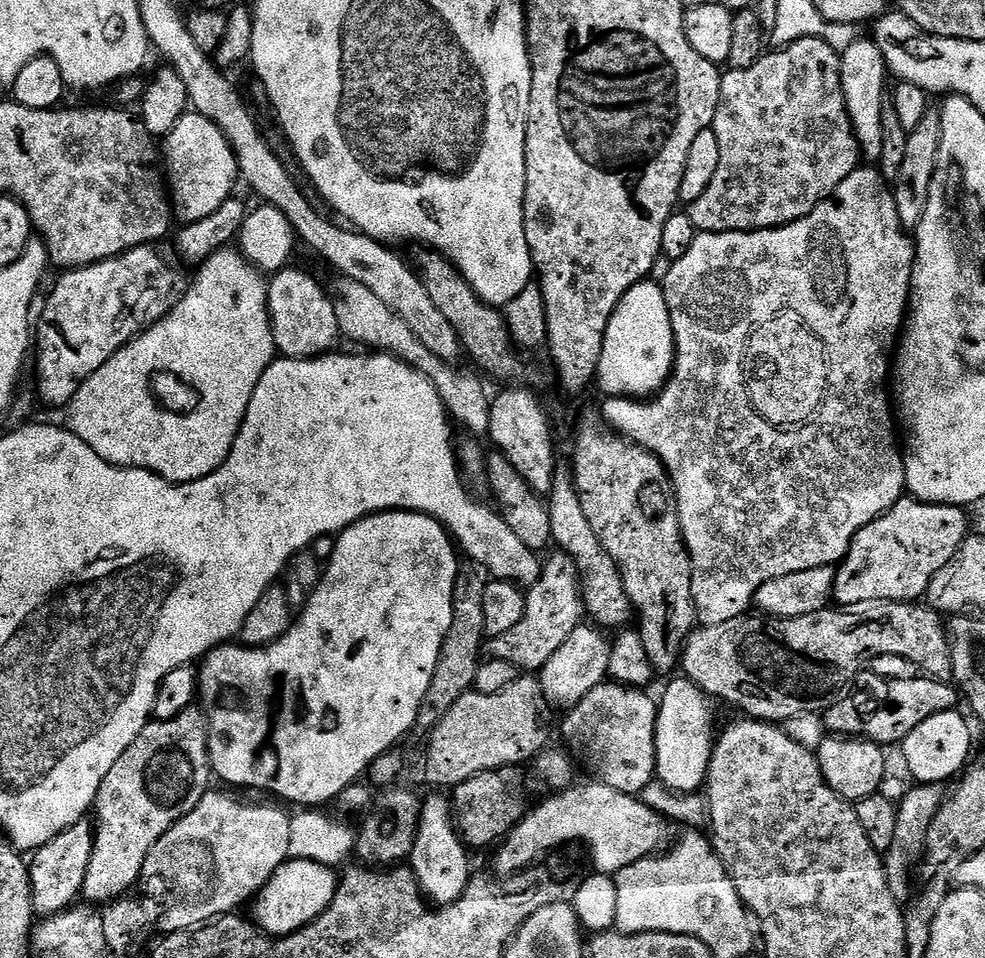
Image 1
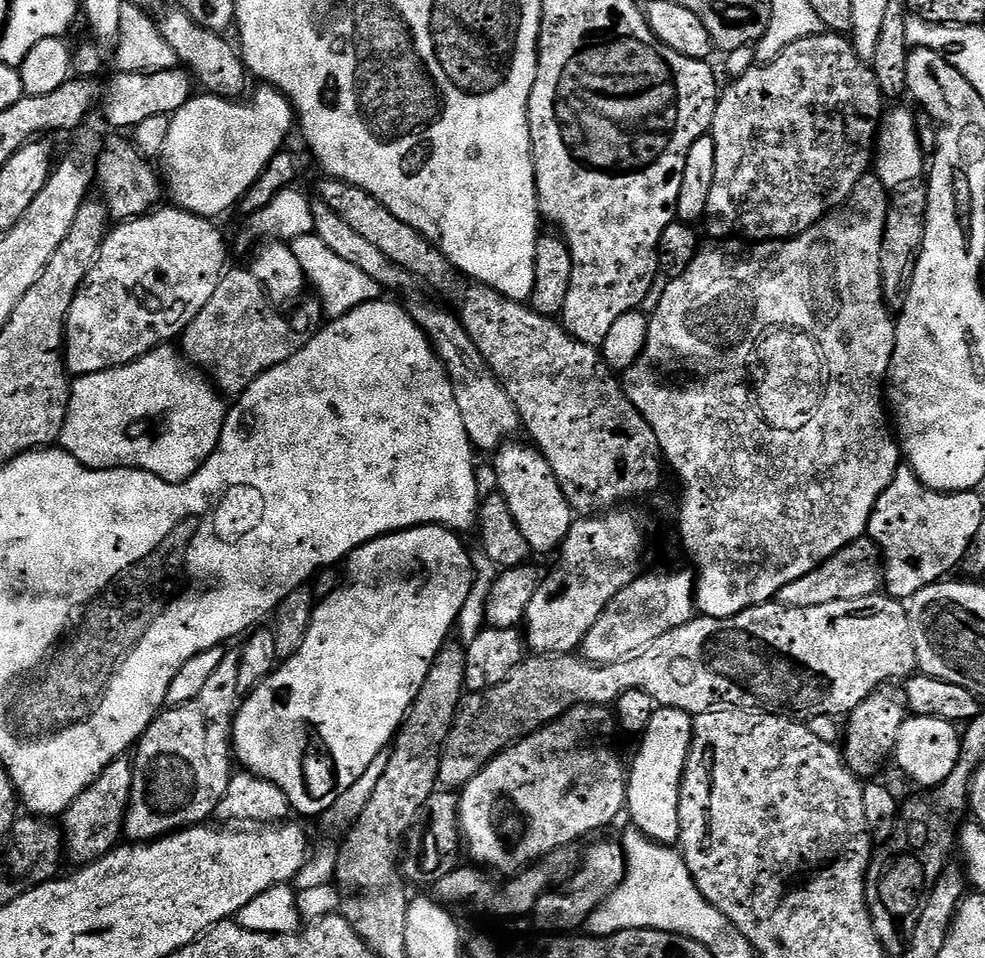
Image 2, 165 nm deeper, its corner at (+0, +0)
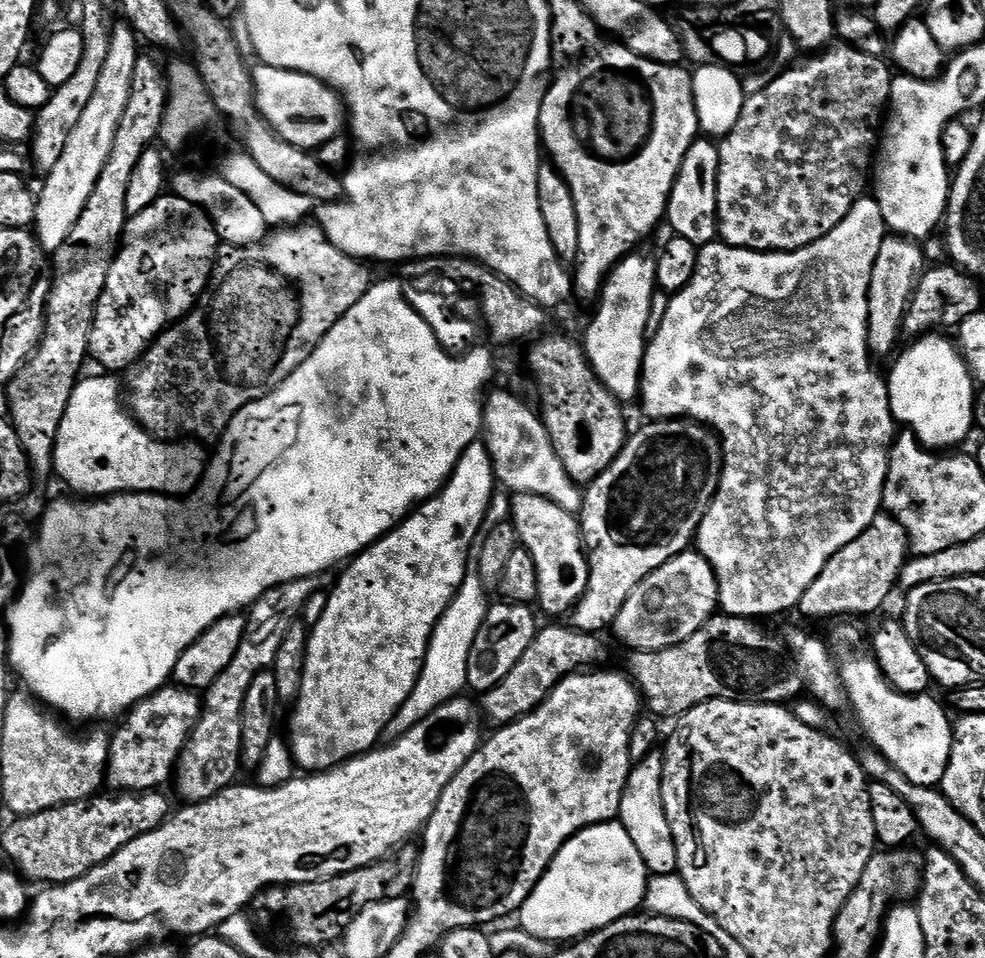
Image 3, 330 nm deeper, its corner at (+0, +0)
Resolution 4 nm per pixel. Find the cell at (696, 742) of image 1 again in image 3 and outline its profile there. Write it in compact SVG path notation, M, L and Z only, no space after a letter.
M658 750L633 765L628 774L627 784L623 788L618 817L619 823L623 825L630 840L637 847L638 854L642 855L649 873L653 875L673 875L677 871L677 848L674 846L673 832L670 830L662 802L663 769L663 753Z

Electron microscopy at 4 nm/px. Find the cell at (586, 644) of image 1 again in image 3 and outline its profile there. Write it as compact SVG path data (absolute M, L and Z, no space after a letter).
M689 550L678 554L670 562L658 566L658 570L650 573L626 598L622 610L618 610L618 618L614 625L614 633L632 652L657 652L670 646L678 646L690 638L705 624L717 615L720 602L720 584L716 580L716 572L710 562L698 550Z

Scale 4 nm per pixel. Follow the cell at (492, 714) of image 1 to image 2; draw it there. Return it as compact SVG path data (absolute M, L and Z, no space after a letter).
M877 594L866 598L854 598L850 602L826 602L826 606L810 606L809 608L791 608L779 602L766 604L755 604L752 608L742 610L730 618L710 618L703 614L697 615L686 626L678 630L670 630L670 634L662 634L662 638L654 641L649 648L637 652L635 656L627 656L622 662L613 664L592 664L585 660L583 655L569 654L566 656L542 656L539 654L529 655L516 667L514 674L506 678L506 682L498 682L498 686L490 686L481 692L473 692L465 695L460 702L460 709L456 711L456 717L452 723L452 733L448 735L448 741L444 744L444 753L440 756L440 778L439 783L448 790L460 790L470 782L470 778L477 776L490 761L518 740L525 740L530 734L534 734L539 728L545 728L547 724L553 724L560 720L572 708L581 708L584 704L595 704L597 706L615 705L616 699L626 690L646 690L654 697L659 707L676 707L678 710L691 714L710 712L717 708L746 708L757 712L775 712L787 714L792 718L811 718L818 715L828 715L835 718L847 717L856 707L877 688L887 685L889 682L896 682L901 678L907 678L917 671L918 654L914 644L913 617L908 617L908 612L903 603L895 596Z

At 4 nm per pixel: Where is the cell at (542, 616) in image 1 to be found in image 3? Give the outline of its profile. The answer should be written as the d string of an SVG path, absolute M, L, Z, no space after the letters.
M687 418L644 422L637 432L635 429L629 435L618 458L583 489L584 505L578 519L588 553L588 585L584 597L570 613L571 627L593 634L603 633L603 628L611 629L634 586L658 570L658 566L693 547L702 518L720 485L723 469L724 448L720 437L706 424Z

